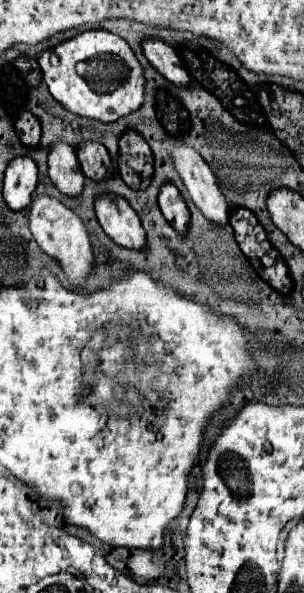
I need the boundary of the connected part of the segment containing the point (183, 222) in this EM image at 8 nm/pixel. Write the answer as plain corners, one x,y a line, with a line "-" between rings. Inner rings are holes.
170,183
164,185
164,187
160,189
158,203
160,203
160,209
162,209
164,219
166,219
180,235
186,235
188,223
190,223
190,211
188,211
186,201
182,199
180,191
178,191
176,187
172,187

